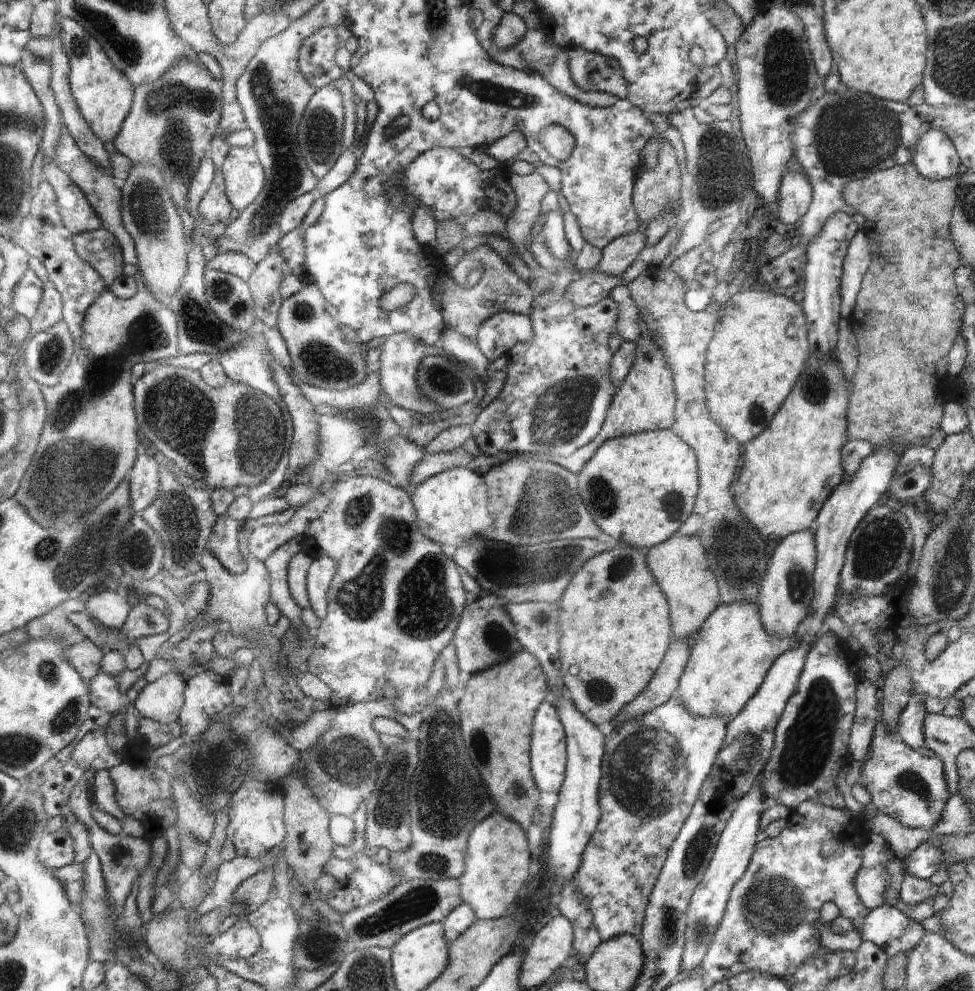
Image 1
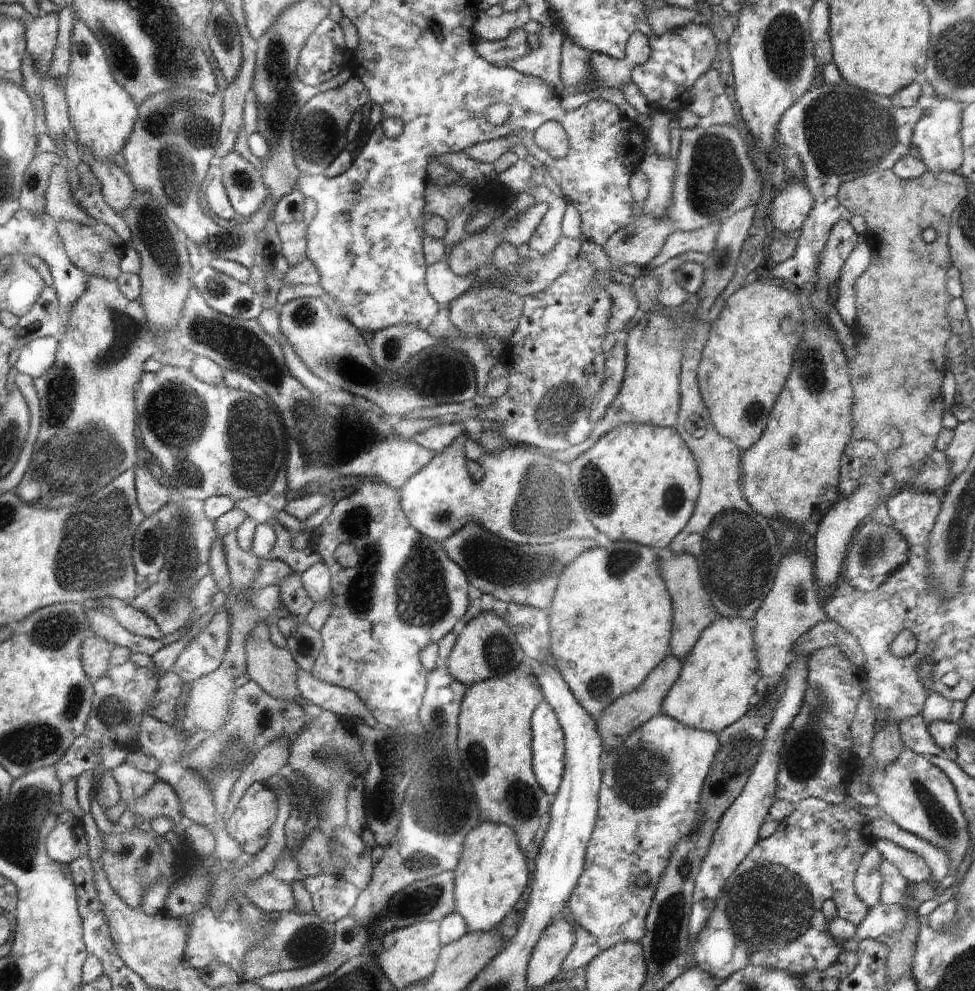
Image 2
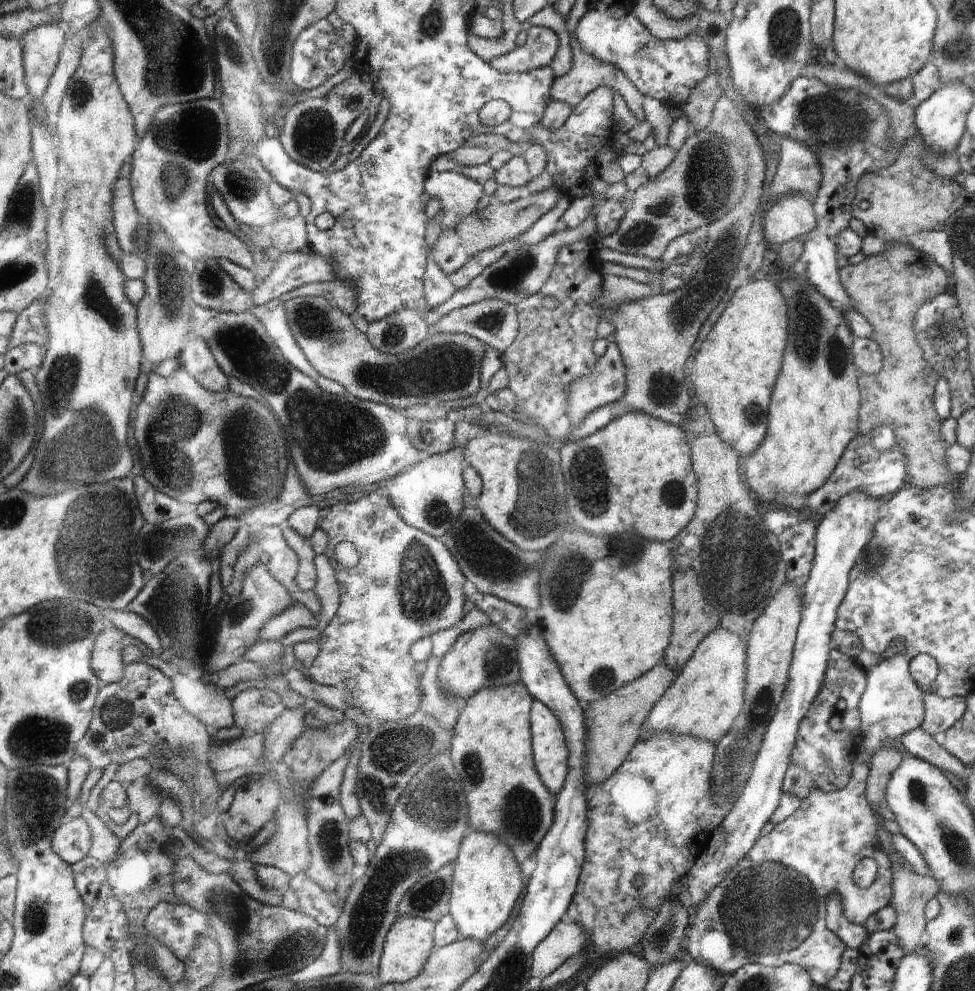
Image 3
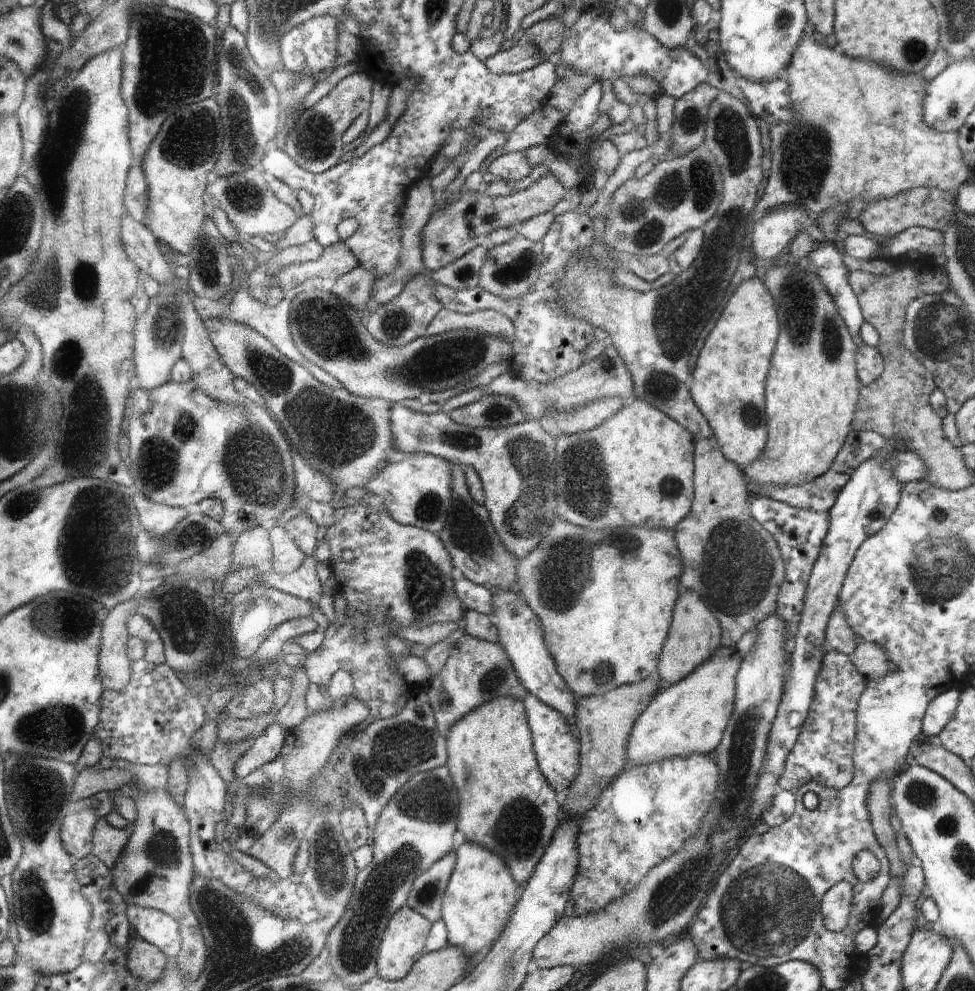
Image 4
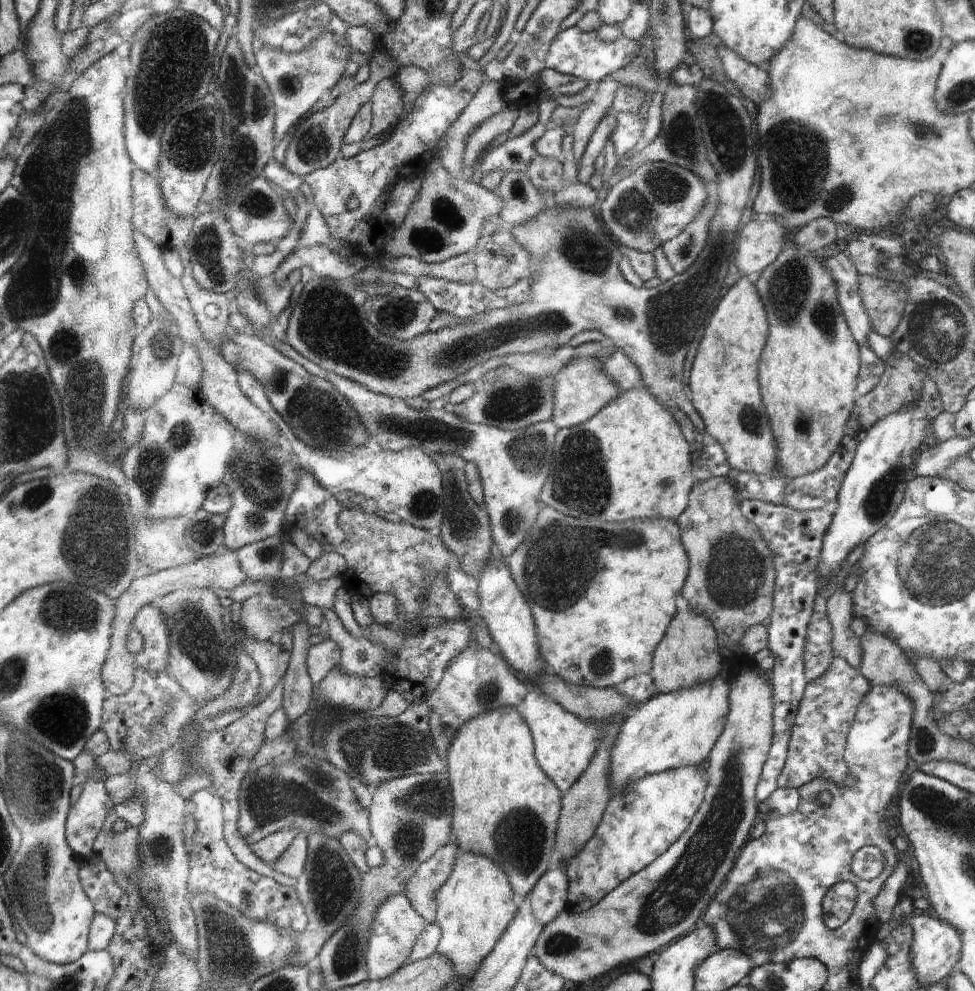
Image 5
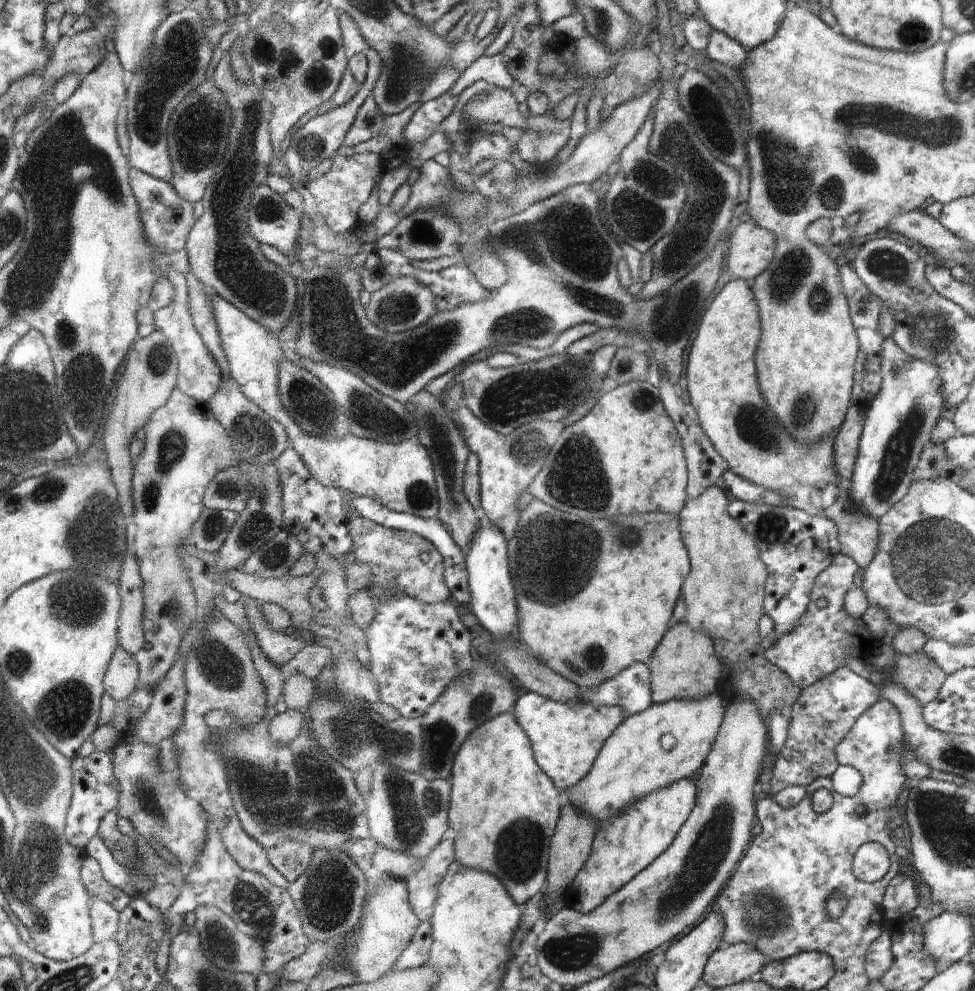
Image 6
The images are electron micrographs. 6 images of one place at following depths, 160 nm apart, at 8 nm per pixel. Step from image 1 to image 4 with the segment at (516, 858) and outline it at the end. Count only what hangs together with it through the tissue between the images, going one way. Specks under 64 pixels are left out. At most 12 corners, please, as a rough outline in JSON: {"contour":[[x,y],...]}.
{"contour":[[461,841],[445,892],[449,944],[471,958],[508,922],[505,860]]}

